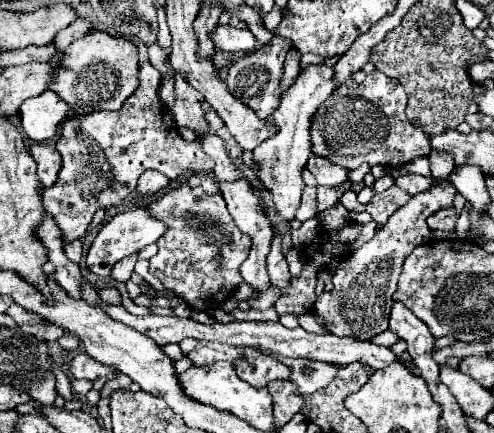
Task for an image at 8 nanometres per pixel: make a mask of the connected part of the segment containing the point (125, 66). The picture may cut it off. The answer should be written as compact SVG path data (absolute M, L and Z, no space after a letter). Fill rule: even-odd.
M96 30L78 38L64 50L60 68L54 72L48 88L56 92L74 110L74 114L118 110L138 88L138 70L138 48L134 42Z

